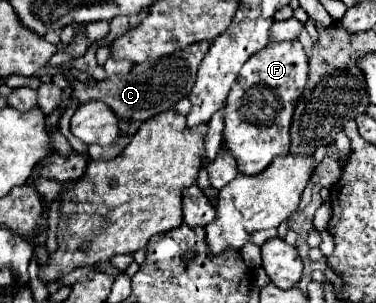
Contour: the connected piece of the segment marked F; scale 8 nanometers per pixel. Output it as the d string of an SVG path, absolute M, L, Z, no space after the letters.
M300 41L268 43L246 61L234 89L224 101L224 131L222 147L230 151L242 175L262 173L274 157L284 157L290 151L290 125L296 103L308 79L308 57Z

